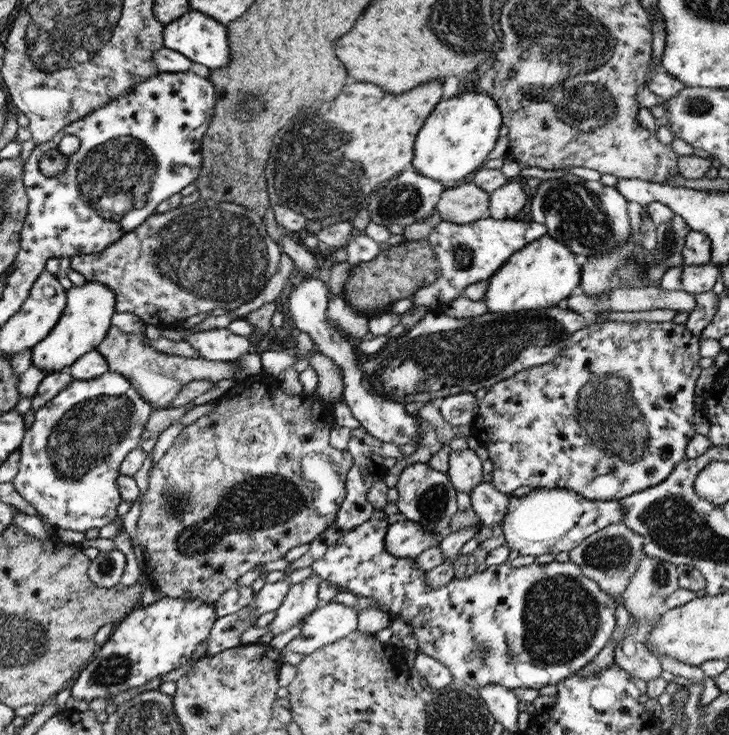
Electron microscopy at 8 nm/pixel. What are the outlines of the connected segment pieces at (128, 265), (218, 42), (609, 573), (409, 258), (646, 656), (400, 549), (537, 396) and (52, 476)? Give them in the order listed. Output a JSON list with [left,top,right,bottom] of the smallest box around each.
[[70,199,281,327],[163,9,231,69],[569,523,643,596],[344,238,440,313],[614,635,662,682],[384,520,442,559],[471,321,701,500],[12,370,154,532]]

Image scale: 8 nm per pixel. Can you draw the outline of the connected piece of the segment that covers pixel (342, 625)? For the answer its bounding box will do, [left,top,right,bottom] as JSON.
[283,603,358,658]

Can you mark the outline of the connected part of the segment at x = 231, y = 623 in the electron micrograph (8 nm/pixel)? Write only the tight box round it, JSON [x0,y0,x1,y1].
[207,603,258,657]

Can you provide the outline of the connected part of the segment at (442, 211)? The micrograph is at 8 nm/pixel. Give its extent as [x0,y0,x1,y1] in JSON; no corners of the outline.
[436,183,492,224]

